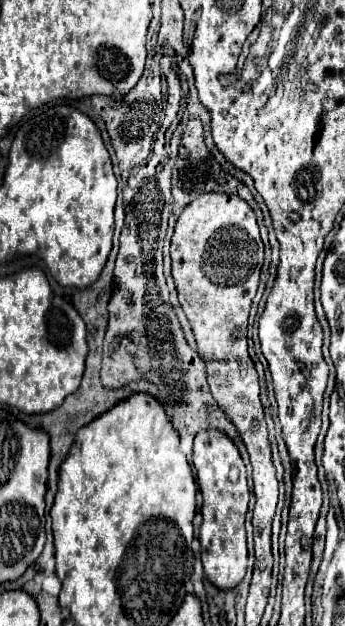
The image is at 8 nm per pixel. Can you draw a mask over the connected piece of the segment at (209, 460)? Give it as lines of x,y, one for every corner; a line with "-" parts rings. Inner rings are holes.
203,430
195,436
193,466
197,468
197,484
203,494
203,524
201,524
201,560
205,576
219,590
235,588
247,572
247,538
245,512
249,502
249,488
245,478
245,464
235,444
219,430
-
231,470
237,470
237,480
231,480

